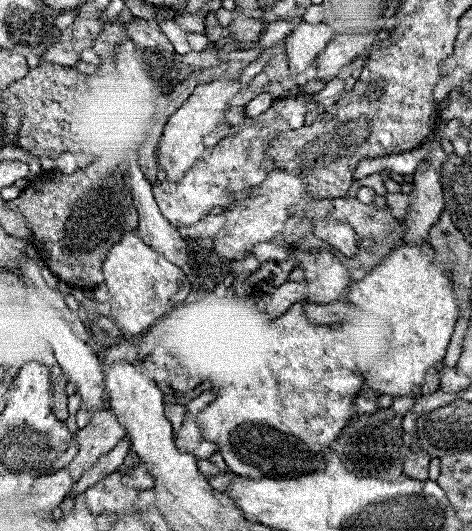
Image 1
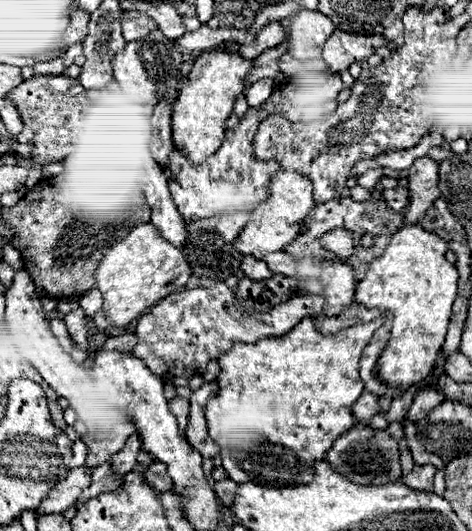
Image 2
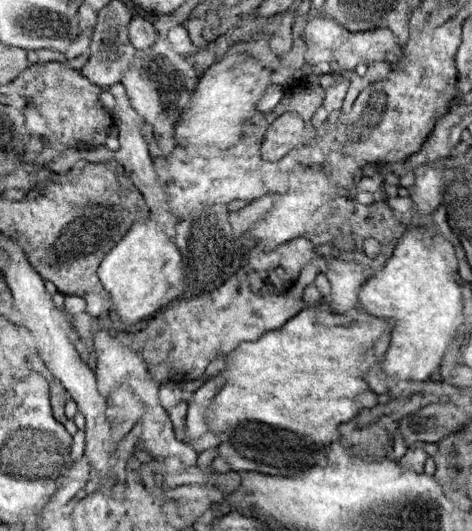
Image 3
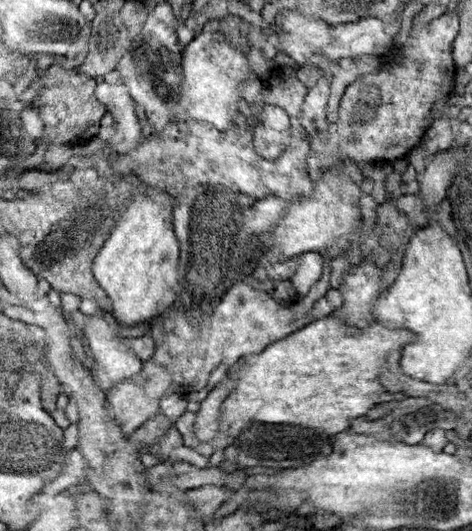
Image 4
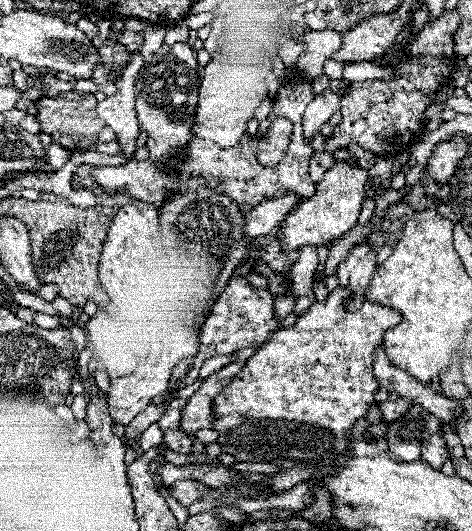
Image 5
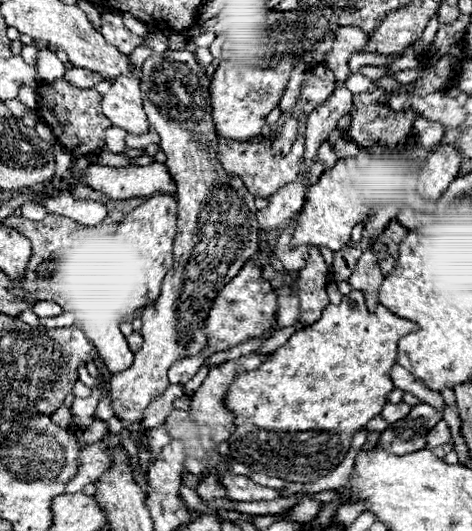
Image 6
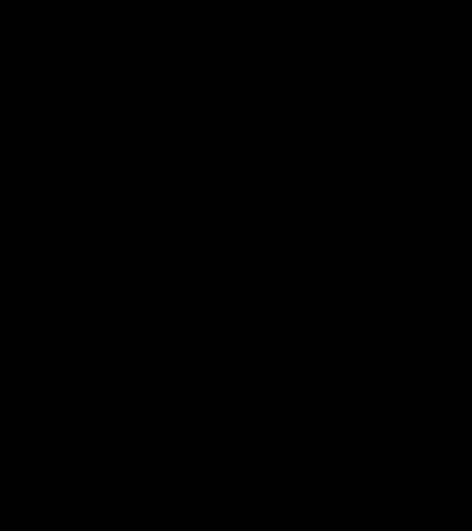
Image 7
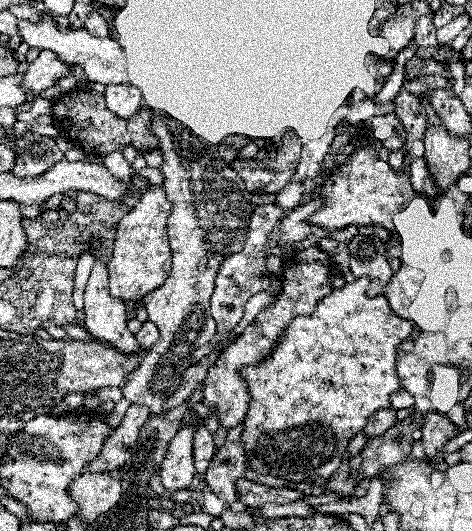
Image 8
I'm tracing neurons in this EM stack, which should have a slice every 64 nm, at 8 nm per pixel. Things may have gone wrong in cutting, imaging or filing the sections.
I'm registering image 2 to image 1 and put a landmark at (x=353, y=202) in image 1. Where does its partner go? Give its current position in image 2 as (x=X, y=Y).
(x=348, y=203)

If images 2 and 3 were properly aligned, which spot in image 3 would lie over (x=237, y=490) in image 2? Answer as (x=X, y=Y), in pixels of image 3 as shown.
(x=236, y=479)

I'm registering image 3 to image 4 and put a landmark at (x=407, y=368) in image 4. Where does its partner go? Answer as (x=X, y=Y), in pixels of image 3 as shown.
(x=394, y=362)

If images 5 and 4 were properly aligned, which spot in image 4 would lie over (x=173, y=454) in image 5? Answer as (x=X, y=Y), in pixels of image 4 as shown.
(x=198, y=456)

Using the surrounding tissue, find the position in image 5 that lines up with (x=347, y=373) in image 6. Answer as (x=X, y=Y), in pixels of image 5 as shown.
(x=335, y=367)

